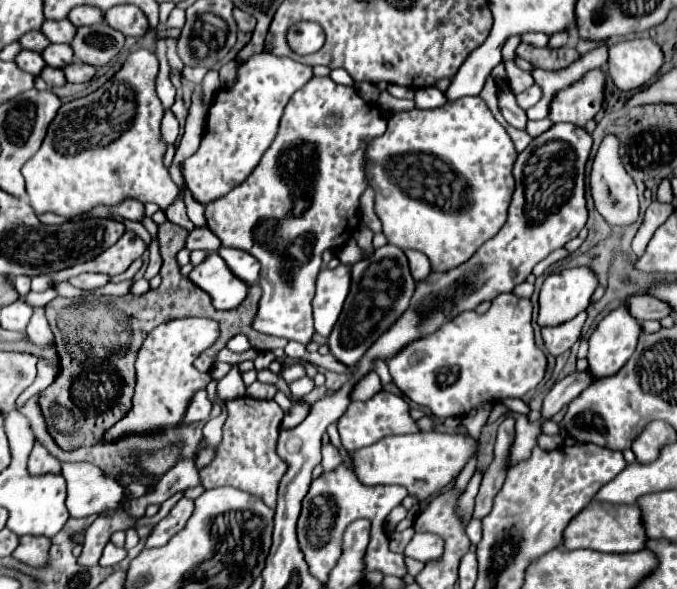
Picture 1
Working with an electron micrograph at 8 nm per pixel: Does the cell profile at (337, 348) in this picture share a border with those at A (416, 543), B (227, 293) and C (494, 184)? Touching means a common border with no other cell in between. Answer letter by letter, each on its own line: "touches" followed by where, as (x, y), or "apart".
A: apart
B: apart
C: touches (397, 246)

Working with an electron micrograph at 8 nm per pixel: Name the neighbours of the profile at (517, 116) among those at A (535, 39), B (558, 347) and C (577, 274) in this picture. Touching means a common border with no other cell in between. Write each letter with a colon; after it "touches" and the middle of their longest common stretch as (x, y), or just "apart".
A: apart
B: apart
C: apart

